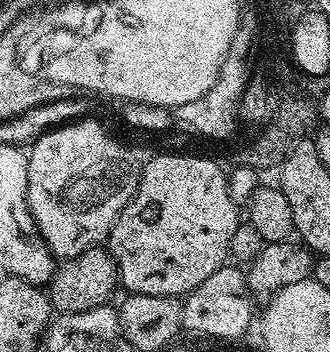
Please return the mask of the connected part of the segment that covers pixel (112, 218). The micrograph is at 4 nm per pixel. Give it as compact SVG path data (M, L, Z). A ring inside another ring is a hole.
M87 119L73 120L40 133L31 142L27 155L28 206L53 257L67 259L99 246L126 207L128 195L132 193L136 183L138 159L129 152L124 153L124 149L120 149L115 141L108 140L108 137Z

